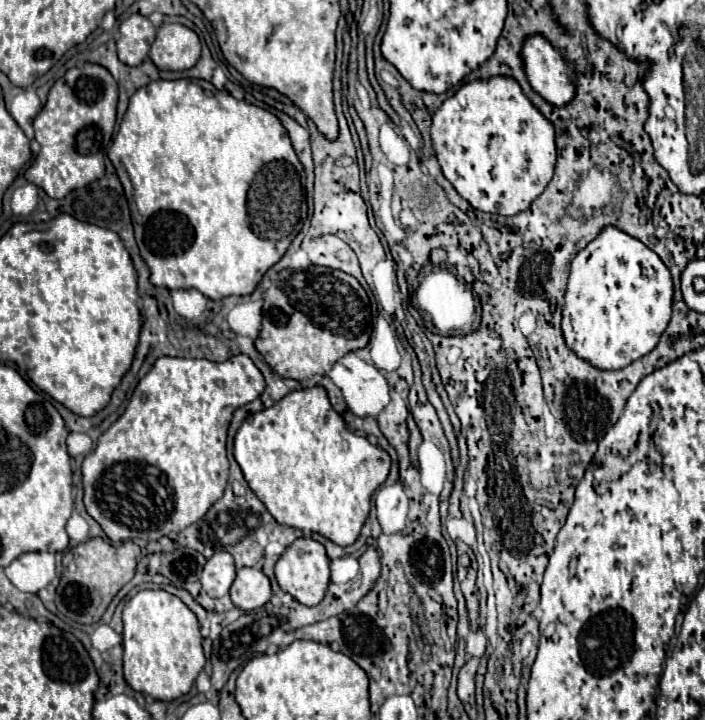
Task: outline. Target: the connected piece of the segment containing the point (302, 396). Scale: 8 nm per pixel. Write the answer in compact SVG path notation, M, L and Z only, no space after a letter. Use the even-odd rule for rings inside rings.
M322 386L290 392L274 406L248 416L236 432L234 458L240 464L248 486L278 524L300 528L304 532L318 532L338 546L356 542L370 512L370 496L384 484L392 464L386 450L370 444L364 436L356 436L346 426L344 418L332 408Z

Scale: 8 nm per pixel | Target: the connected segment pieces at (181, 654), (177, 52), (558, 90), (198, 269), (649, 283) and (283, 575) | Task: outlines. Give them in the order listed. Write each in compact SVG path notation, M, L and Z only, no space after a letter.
M140 590L126 602L122 620L126 682L136 692L148 694L162 702L186 696L206 662L202 652L200 624L192 610L188 610L180 598L168 594L166 590Z
M162 24L150 48L150 58L160 70L188 70L200 58L202 46L194 30L184 24Z
M540 34L530 36L524 42L522 58L532 88L546 102L554 106L564 106L574 98L576 88L564 58Z
M192 78L192 80L156 80L156 82L150 82L148 86L142 86L140 90L136 90L132 94L130 106L120 122L120 128L112 142L108 158L112 160L116 174L124 186L124 194L128 198L130 212L132 212L136 242L138 242L138 248L140 248L142 256L146 258L148 268L152 272L150 280L152 280L152 284L164 286L168 290L196 288L202 294L206 294L210 300L222 300L232 294L238 294L238 296L252 294L254 288L258 286L258 282L262 280L262 276L266 274L266 270L270 266L274 266L286 254L290 242L294 240L298 230L302 230L302 224L306 220L306 210L308 210L306 208L306 192L304 192L306 172L292 148L286 128L280 124L280 120L272 112L258 108L254 104L248 104L248 102L236 100L232 94L228 94L226 90L214 88L212 82L206 82L206 80L196 80L196 78Z
M604 226L600 234L576 254L568 270L568 284L562 310L562 334L566 346L598 370L620 370L642 358L658 344L672 314L672 276L656 252L638 238L628 236L616 226Z
M296 538L276 562L274 572L276 572L276 580L280 588L292 594L304 606L320 604L330 584L330 560L326 556L326 548L314 538Z

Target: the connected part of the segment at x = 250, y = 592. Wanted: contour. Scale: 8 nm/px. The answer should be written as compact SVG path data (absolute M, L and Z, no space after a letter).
M240 568L230 588L230 598L240 610L254 610L272 598L268 576L258 568Z

